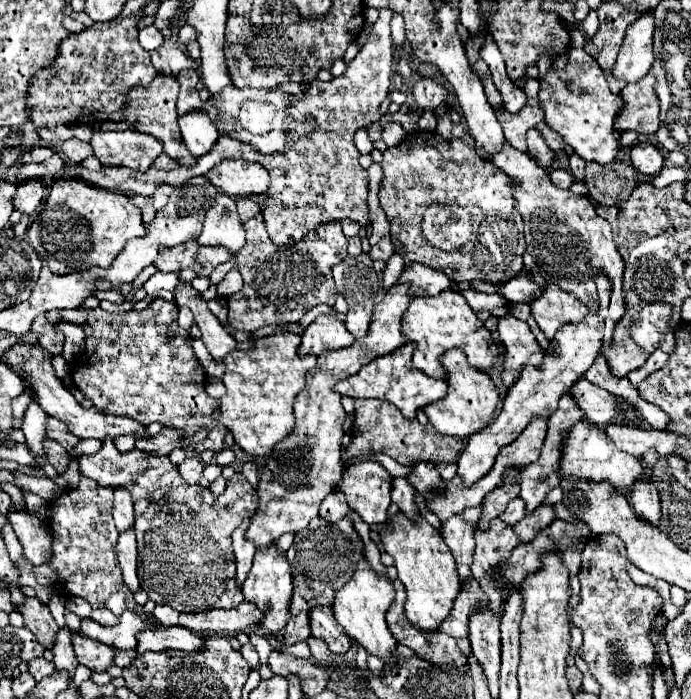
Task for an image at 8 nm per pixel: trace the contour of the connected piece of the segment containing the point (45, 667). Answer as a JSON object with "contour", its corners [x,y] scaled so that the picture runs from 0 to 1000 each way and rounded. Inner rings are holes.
{"contour":[[[51,941],[51,944],[39,947],[39,953],[42,953],[42,961],[48,964],[48,970],[51,970],[54,976],[56,976],[59,970],[77,964],[77,959],[80,959],[77,947],[71,947],[71,944],[65,944],[65,941]]]}

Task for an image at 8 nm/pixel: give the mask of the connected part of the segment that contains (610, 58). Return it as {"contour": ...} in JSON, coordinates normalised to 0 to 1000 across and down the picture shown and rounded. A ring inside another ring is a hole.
{"contour":[[[873,3],[867,11],[864,11],[864,23],[867,23],[867,43],[864,49],[855,54],[855,63],[864,69],[864,92],[870,97],[878,97],[884,100],[887,92],[890,92],[890,83],[893,83],[893,74],[896,74],[896,66],[904,54],[904,43],[910,34],[916,34],[922,26],[928,26],[928,20],[936,20],[936,17],[925,17],[925,14],[904,14],[904,9],[899,9],[896,3]]]}

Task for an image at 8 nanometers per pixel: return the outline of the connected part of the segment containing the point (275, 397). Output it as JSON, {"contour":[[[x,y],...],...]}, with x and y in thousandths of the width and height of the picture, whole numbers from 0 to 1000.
{"contour":[[[407,475],[395,481],[384,481],[369,486],[366,498],[360,501],[340,501],[326,512],[326,538],[323,549],[329,555],[326,567],[320,569],[320,595],[317,604],[337,618],[340,635],[346,635],[360,652],[386,652],[395,649],[395,638],[424,615],[427,595],[424,595],[424,578],[430,569],[430,561],[438,558],[441,541],[447,529],[459,521],[456,509],[433,509],[433,481],[421,475]]]}

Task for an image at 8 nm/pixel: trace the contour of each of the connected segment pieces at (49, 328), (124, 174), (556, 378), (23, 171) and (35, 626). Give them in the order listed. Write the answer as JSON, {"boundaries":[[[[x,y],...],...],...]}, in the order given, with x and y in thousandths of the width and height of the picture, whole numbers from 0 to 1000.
{"boundaries":[[[[54,452],[48,461],[48,472],[56,478],[56,492],[62,498],[74,498],[80,506],[88,506],[91,498],[91,475],[80,472],[74,461],[68,461],[65,452]]],[[[557,11],[548,14],[548,29],[540,34],[531,63],[502,92],[502,100],[493,109],[476,117],[453,114],[453,120],[441,126],[441,143],[427,140],[427,155],[421,157],[421,163],[430,172],[438,172],[438,166],[447,160],[456,163],[459,186],[456,192],[447,192],[433,203],[418,206],[412,220],[381,223],[366,209],[320,195],[308,206],[308,215],[302,215],[302,220],[291,226],[282,226],[282,235],[274,240],[259,237],[253,243],[227,243],[224,237],[219,237],[213,246],[195,246],[175,237],[155,237],[155,240],[149,237],[143,246],[123,243],[114,235],[103,235],[100,240],[111,240],[114,252],[137,266],[169,272],[184,280],[190,278],[219,280],[224,269],[230,269],[233,263],[256,269],[276,252],[297,252],[300,243],[314,237],[323,226],[352,226],[384,237],[384,243],[389,246],[392,260],[386,272],[386,292],[381,298],[381,312],[386,335],[398,352],[418,352],[436,343],[447,329],[479,315],[508,312],[522,323],[534,326],[537,323],[534,292],[531,292],[534,249],[520,237],[520,217],[511,206],[511,192],[520,183],[551,169],[548,152],[563,134],[563,120],[569,109],[569,72],[566,72],[569,57],[563,40],[566,23],[569,23],[566,14]]],[[[876,395],[864,398],[864,415],[867,415],[867,432],[870,432],[867,446],[849,449],[849,455],[838,464],[818,464],[803,481],[806,512],[789,509],[789,515],[780,526],[760,524],[751,544],[737,555],[737,564],[728,575],[725,592],[702,615],[679,624],[676,638],[670,641],[670,647],[661,655],[661,667],[664,667],[661,678],[667,681],[673,695],[685,695],[713,670],[713,661],[716,661],[722,644],[728,638],[740,635],[760,615],[760,609],[766,607],[766,601],[771,595],[795,598],[795,592],[806,584],[812,564],[818,564],[823,558],[823,552],[829,552],[829,546],[835,546],[838,538],[844,538],[844,532],[858,521],[858,515],[870,498],[873,458],[876,458],[873,446],[878,446],[878,441],[881,441],[881,421],[884,421],[884,406]]],[[[77,220],[71,229],[59,232],[59,235],[36,235],[27,240],[27,246],[22,249],[22,255],[27,260],[39,258],[39,255],[74,255],[80,249],[85,249],[94,240],[94,232],[85,220]]],[[[36,856],[27,874],[35,884],[35,896],[54,910],[65,927],[77,927],[85,896],[80,893],[71,870],[54,856]]]]}

